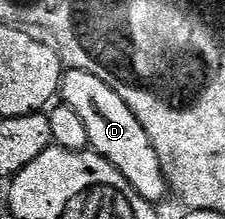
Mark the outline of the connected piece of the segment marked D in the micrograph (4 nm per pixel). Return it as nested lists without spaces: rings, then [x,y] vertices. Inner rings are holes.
[[[70,68],[61,77],[59,96],[64,103],[71,106],[71,110],[75,110],[75,114],[79,114],[79,118],[83,118],[83,126],[87,126],[87,138],[92,151],[99,153],[107,162],[111,162],[111,166],[115,166],[115,170],[119,170],[119,174],[123,174],[123,178],[127,178],[127,182],[131,182],[133,189],[144,200],[158,202],[157,200],[164,198],[165,192],[167,193],[165,175],[161,169],[159,158],[151,146],[151,138],[147,138],[143,126],[139,126],[139,118],[135,118],[135,114],[131,114],[127,102],[123,102],[123,98],[119,98],[119,94],[115,94],[115,90],[111,90],[111,86],[107,86],[107,82],[95,78],[95,74],[87,74],[83,70]]]

